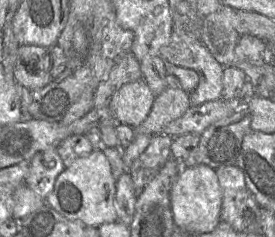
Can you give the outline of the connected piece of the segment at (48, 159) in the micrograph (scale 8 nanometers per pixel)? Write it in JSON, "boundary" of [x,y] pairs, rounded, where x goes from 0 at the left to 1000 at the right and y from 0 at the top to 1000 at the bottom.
{"boundary":[[[204,620],[142,637],[113,675],[95,776],[135,823],[167,840],[193,806],[207,747],[236,709]]]}

